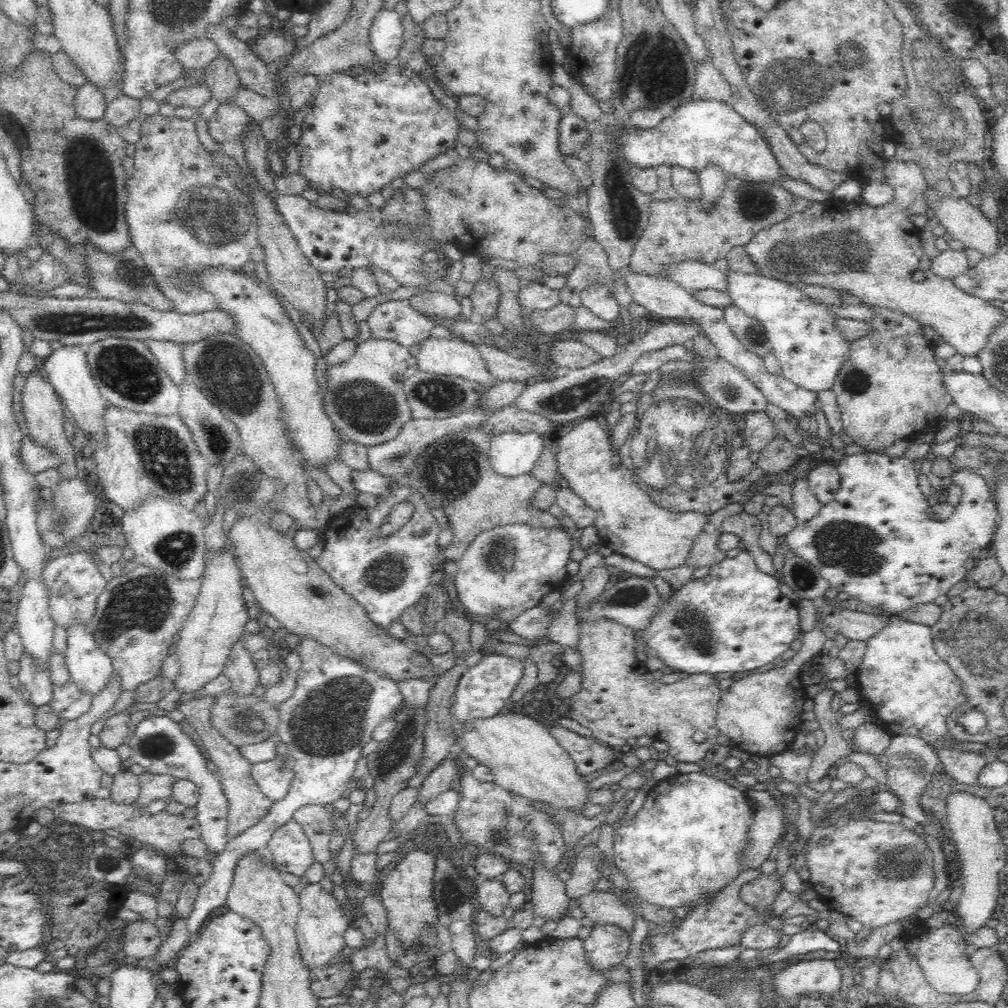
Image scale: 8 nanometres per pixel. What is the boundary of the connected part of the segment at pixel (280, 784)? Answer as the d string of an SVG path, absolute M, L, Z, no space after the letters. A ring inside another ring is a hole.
M280 759L258 762L251 768L251 777L259 786L261 793L276 802L284 798L291 787L294 776L291 765Z

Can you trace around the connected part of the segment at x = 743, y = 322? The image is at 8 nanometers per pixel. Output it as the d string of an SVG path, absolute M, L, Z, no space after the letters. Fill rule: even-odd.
M731 304L724 310L724 320L744 349L762 358L773 352L765 329L756 318L748 316L736 305Z

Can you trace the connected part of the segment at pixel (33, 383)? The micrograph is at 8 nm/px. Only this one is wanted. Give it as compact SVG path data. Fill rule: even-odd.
M40 363L36 364L34 370L26 377L26 382L21 392L21 403L28 427L28 436L34 439L38 445L50 447L60 457L60 464L65 462L75 464L74 449L70 445L69 438L66 437L63 427L67 413L64 411L63 404L56 391L46 380L45 372Z

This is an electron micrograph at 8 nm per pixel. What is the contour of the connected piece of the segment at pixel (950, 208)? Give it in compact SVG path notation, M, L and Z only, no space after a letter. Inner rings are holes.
M942 195L942 200L938 204L930 205L929 214L938 218L938 223L946 228L954 240L960 241L964 245L964 250L978 250L983 256L994 256L1002 244L998 240L998 230L996 224L991 223L978 208L974 208L968 200L952 196Z

